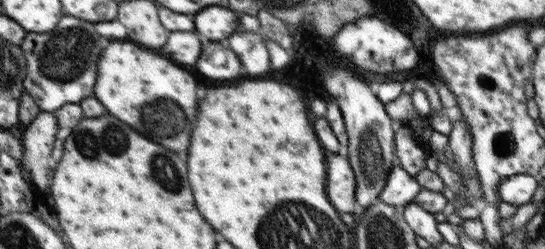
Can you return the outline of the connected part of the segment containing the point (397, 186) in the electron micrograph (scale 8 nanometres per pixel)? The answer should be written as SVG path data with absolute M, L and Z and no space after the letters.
M396 164L389 173L386 184L379 194L379 199L386 204L404 208L415 200L415 196L421 189L415 177Z

